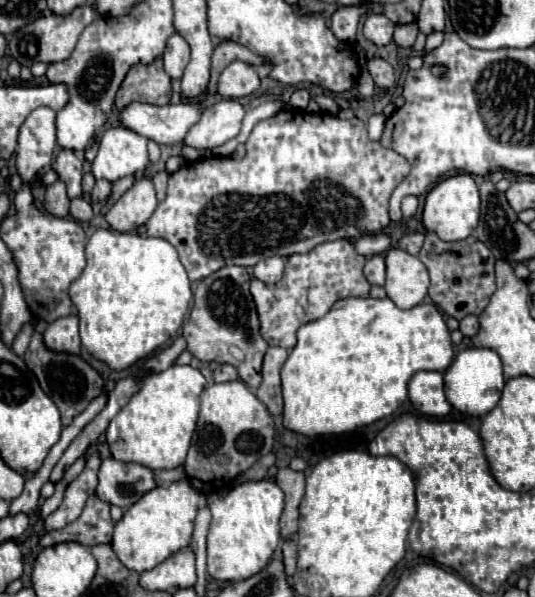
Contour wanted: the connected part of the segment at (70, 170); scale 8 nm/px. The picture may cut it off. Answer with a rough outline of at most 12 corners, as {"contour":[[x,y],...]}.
{"contour":[[63,149],[53,169],[71,199],[81,197],[81,159]]}

